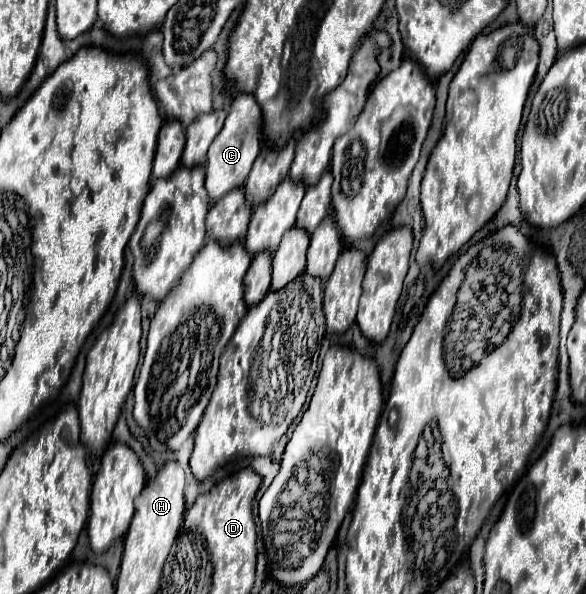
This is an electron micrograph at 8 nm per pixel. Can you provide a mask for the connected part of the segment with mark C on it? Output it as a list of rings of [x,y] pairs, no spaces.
[[[246,93],[234,95],[232,109],[226,117],[226,123],[208,151],[206,191],[212,203],[220,201],[230,189],[244,185],[258,151],[260,151],[260,107],[252,95]]]

